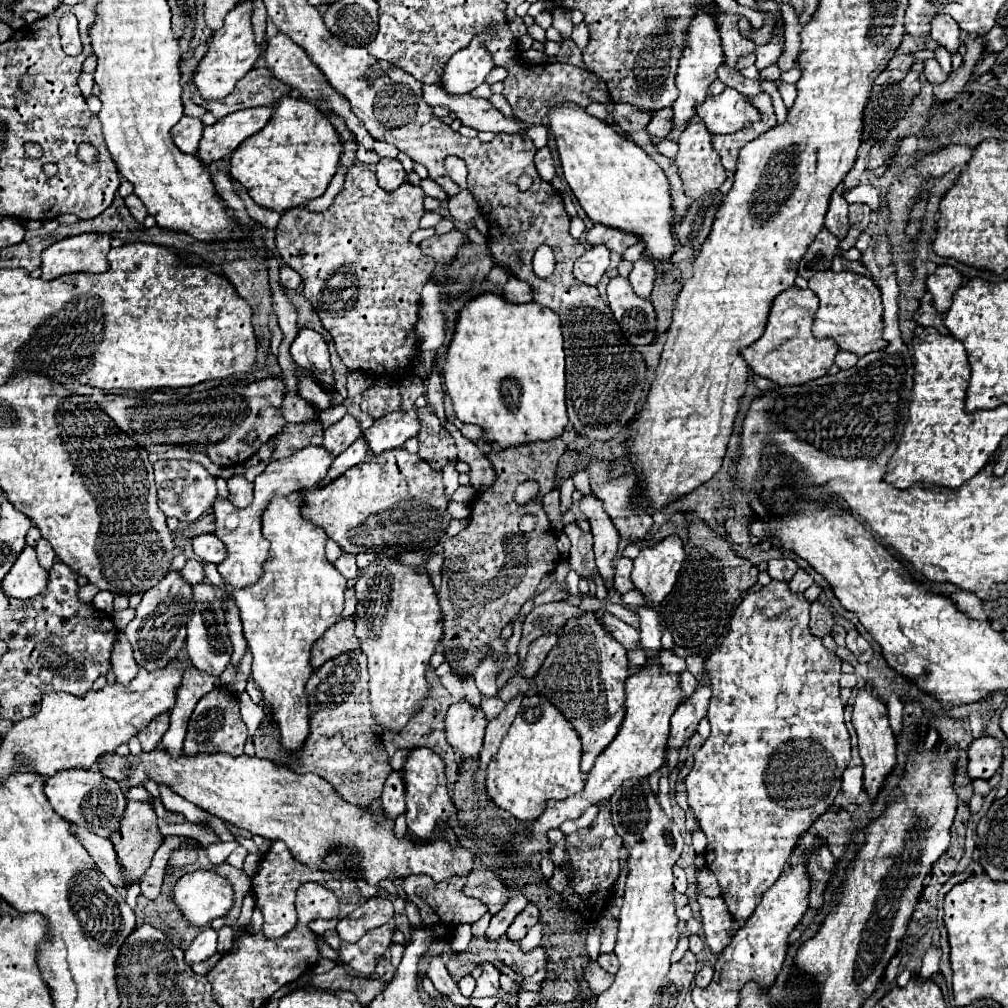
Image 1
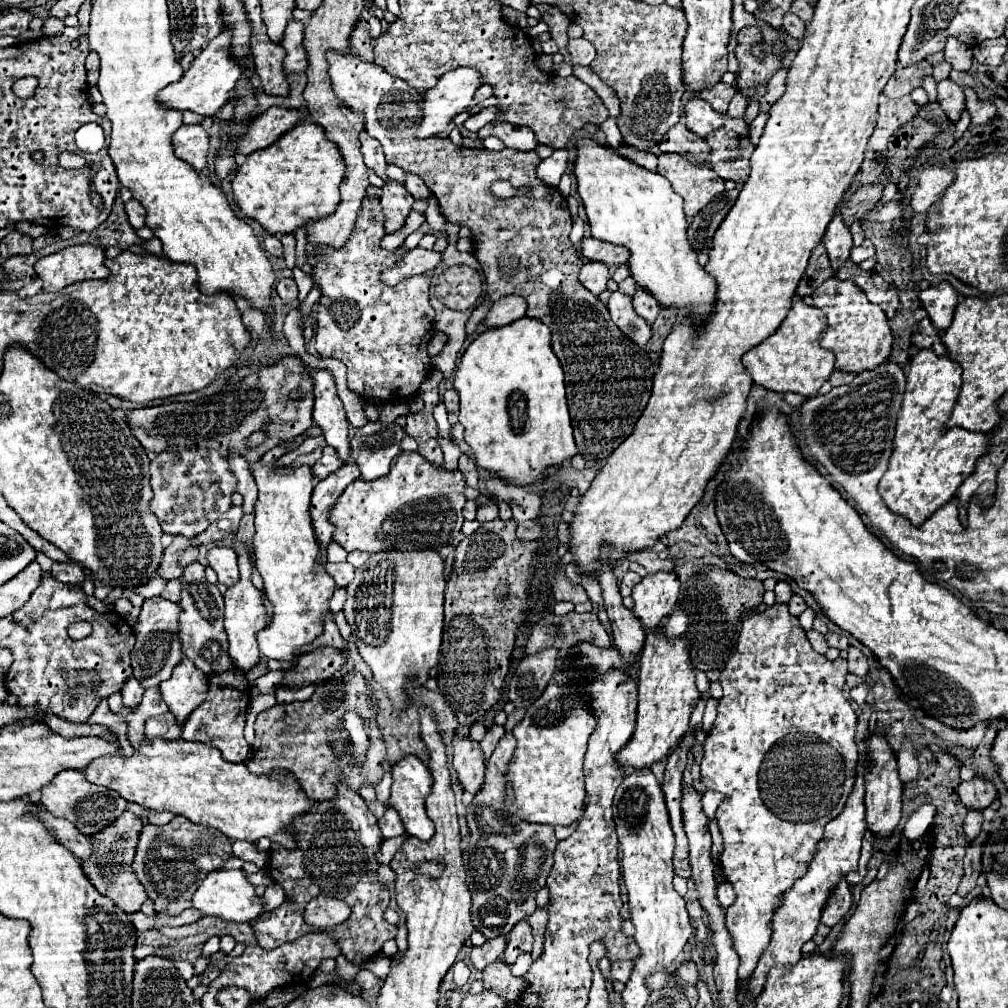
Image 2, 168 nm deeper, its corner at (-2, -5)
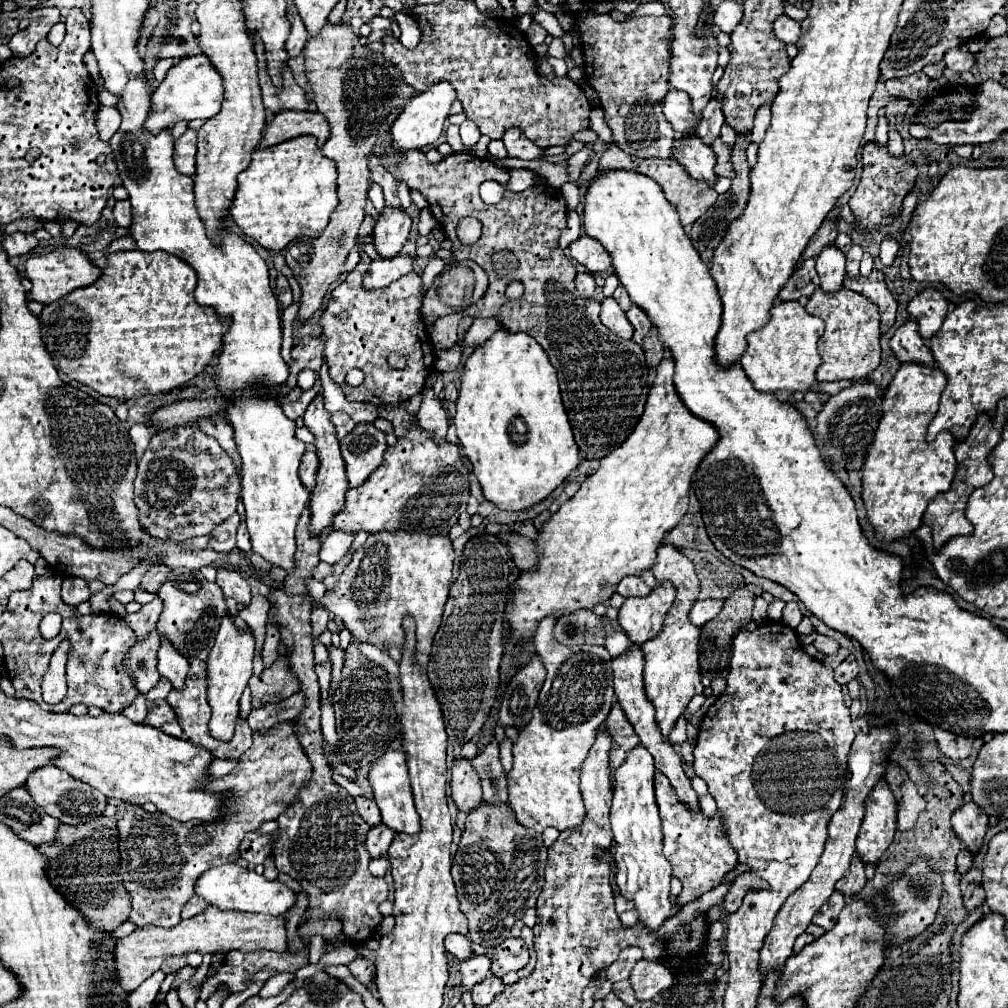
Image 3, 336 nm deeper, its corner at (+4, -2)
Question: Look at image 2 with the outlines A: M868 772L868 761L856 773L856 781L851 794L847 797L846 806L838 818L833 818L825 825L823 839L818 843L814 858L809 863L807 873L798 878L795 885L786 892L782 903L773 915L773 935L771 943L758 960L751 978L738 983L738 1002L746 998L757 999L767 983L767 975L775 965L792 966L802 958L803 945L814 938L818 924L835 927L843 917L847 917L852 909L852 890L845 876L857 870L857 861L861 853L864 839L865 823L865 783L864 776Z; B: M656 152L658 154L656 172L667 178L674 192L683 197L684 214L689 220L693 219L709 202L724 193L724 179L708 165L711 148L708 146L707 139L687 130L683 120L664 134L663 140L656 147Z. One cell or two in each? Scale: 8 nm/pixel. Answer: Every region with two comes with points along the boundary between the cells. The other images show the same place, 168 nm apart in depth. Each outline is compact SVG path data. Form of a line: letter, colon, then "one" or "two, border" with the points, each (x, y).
A: two, border (844, 877), (833, 888), (832, 894), (822, 909), (820, 921)
B: two, border (658, 154), (660, 152), (679, 153), (695, 164), (707, 165)

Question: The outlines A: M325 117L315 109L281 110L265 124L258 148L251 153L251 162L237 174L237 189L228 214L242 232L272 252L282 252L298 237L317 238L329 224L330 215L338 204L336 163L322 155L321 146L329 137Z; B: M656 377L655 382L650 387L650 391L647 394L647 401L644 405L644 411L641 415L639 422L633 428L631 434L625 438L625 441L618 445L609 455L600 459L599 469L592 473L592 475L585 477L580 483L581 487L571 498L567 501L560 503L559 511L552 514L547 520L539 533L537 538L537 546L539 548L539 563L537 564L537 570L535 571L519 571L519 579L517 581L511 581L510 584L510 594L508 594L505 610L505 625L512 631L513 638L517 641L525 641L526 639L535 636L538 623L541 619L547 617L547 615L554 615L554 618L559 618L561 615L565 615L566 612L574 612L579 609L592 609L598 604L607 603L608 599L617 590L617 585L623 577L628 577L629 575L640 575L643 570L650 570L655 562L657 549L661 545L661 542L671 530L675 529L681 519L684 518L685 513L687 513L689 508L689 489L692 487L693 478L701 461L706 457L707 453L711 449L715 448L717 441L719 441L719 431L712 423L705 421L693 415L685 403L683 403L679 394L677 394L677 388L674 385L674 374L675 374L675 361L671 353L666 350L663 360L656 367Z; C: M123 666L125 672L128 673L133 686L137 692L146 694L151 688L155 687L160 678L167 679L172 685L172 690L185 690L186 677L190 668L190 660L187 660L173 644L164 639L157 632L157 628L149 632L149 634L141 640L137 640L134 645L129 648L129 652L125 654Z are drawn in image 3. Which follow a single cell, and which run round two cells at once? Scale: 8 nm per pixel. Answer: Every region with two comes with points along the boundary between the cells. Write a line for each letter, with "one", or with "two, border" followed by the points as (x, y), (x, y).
A: two, border (257, 148), (277, 144), (299, 134), (312, 135), (320, 148)
B: one
C: two, border (162, 638), (157, 652), (156, 667), (160, 677)

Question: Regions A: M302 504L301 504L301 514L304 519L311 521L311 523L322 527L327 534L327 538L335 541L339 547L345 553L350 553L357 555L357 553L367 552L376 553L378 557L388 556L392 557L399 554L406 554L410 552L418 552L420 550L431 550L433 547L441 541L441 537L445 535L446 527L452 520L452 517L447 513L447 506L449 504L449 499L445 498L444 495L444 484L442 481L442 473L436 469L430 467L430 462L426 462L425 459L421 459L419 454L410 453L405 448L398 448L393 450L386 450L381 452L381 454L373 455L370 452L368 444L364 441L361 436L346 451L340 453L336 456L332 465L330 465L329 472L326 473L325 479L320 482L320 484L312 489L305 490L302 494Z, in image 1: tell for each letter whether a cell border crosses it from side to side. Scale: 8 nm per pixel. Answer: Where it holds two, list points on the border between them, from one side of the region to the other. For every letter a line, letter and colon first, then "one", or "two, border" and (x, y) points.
A: two, border (372, 455), (347, 468), (328, 483), (319, 485)

